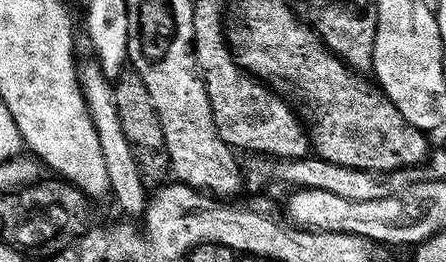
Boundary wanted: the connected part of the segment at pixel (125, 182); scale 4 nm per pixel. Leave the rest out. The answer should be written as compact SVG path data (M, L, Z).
M95 63L81 64L78 73L80 85L83 87L83 95L90 111L91 121L94 123L95 130L98 131L98 139L102 146L102 157L106 162L108 185L112 197L113 199L115 197L122 209L123 213L121 214L123 216L130 219L141 218L147 209L148 191L138 171L133 153L130 151L129 143L126 141L125 132L121 129L117 108L113 105L111 82L109 78L102 75L100 66Z

